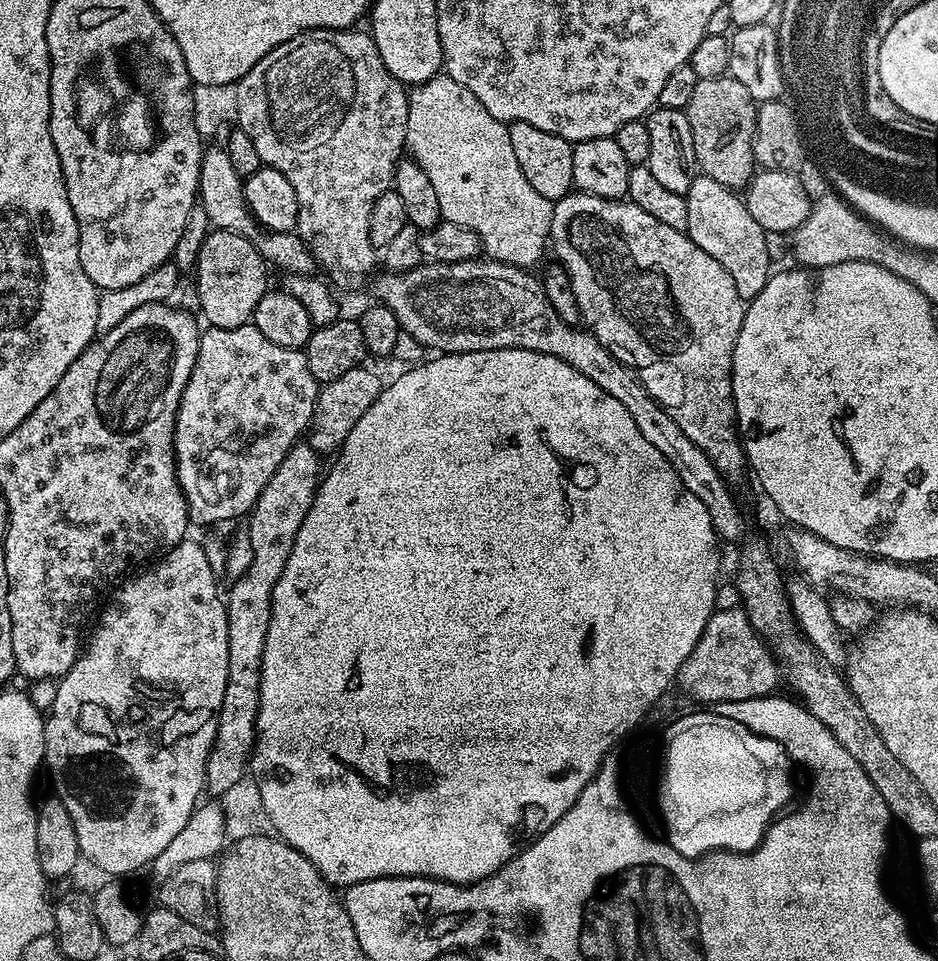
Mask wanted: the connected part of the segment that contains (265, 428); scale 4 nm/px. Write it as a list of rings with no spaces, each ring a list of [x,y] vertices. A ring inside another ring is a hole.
[[[250,322],[237,328],[208,326],[201,331],[198,358],[190,382],[186,382],[186,390],[182,390],[172,439],[176,452],[176,481],[184,491],[188,518],[193,525],[220,524],[223,520],[236,520],[251,513],[258,494],[262,494],[282,458],[286,458],[292,445],[311,425],[320,390],[321,385],[316,383],[314,374],[310,374],[301,349],[269,342]]]

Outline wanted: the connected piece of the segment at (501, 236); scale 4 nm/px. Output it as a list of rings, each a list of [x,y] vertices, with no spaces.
[[[441,74],[430,78],[424,84],[415,85],[408,92],[408,139],[406,148],[411,159],[415,160],[418,166],[422,166],[422,170],[426,170],[426,178],[430,178],[430,183],[438,193],[438,210],[443,219],[474,230],[474,234],[478,234],[483,255],[487,259],[499,260],[502,264],[512,264],[516,268],[525,270],[535,269],[535,264],[543,258],[544,248],[546,252],[546,245],[550,240],[553,201],[542,198],[542,194],[538,194],[534,190],[534,186],[530,186],[530,182],[526,182],[526,174],[522,174],[522,166],[518,166],[518,157],[514,155],[508,125],[504,121],[494,118],[494,114],[490,114],[490,110],[486,110],[486,106],[482,106],[482,102],[478,102],[478,98],[474,98],[474,94],[470,94],[470,90],[466,90],[466,86],[462,86],[462,82],[454,82],[454,78],[450,78],[447,74]]]

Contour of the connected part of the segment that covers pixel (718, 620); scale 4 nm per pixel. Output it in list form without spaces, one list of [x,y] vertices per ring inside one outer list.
[[[743,607],[723,608],[713,612],[708,619],[698,646],[694,646],[675,679],[678,688],[680,684],[681,690],[693,696],[700,706],[771,696],[782,684],[782,669],[776,657],[763,638],[756,635]]]

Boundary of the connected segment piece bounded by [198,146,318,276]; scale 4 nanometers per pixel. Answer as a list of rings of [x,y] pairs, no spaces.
[[[205,147],[204,157],[200,159],[198,204],[204,211],[207,223],[213,229],[238,234],[242,238],[246,238],[264,255],[265,261],[273,269],[281,268],[281,273],[297,276],[307,276],[317,271],[318,265],[315,258],[295,231],[270,232],[261,228],[252,219],[252,212],[246,206],[246,198],[244,197],[244,180],[236,175],[234,165],[230,163],[227,147]]]

